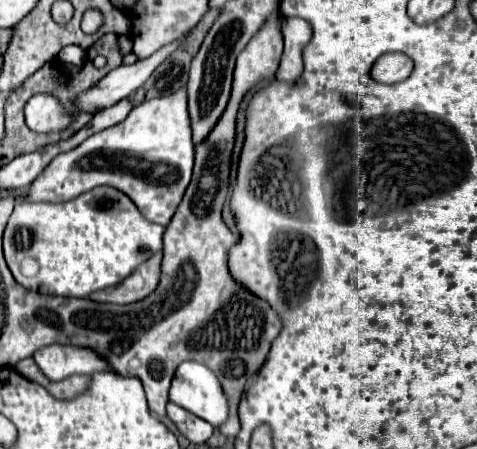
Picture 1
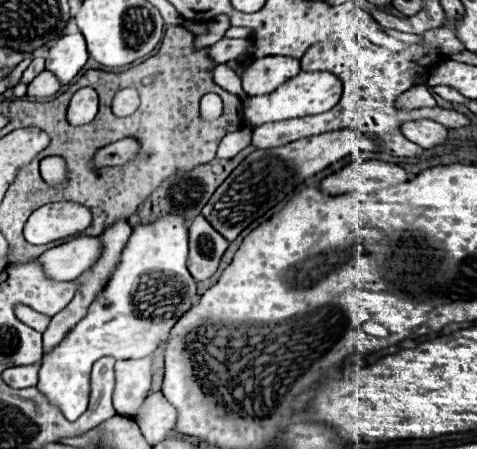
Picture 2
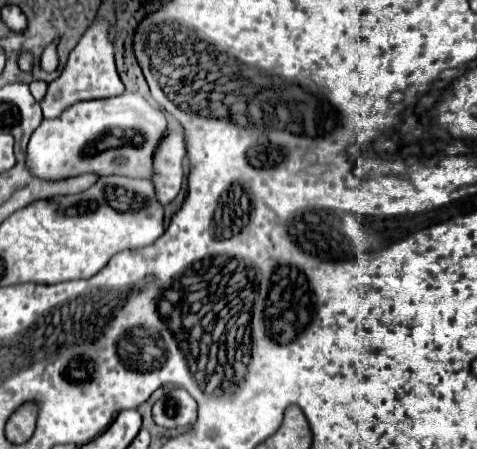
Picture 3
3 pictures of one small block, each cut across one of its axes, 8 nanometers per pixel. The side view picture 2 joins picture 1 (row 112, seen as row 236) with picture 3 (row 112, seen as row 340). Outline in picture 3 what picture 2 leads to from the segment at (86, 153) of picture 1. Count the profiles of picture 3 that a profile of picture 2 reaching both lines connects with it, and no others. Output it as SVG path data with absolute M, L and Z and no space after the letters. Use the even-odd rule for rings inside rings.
M124 92L114 98L76 102L60 118L44 120L28 142L26 164L44 180L64 180L94 172L98 176L120 174L150 178L152 154L166 132L166 112L150 106L140 94Z

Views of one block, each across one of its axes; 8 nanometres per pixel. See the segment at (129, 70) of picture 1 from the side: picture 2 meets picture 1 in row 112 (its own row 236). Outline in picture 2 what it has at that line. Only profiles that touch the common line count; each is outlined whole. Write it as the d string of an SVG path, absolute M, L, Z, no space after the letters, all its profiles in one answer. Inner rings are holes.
M96 236L76 238L40 254L40 266L50 280L68 282L88 270L100 256L100 240Z

